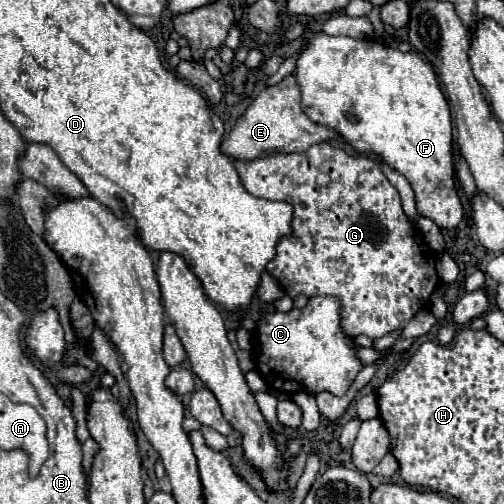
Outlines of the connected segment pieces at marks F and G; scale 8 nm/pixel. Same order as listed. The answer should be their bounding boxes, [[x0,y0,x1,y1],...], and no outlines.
[[296,29,464,229],[234,143,442,339]]

